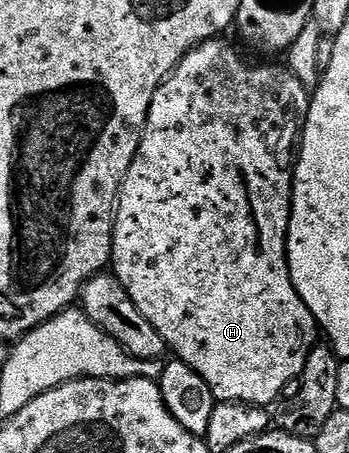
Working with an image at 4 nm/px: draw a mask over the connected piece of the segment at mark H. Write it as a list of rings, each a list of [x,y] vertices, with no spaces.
[[[216,38],[206,40],[204,44],[198,44],[194,50],[188,52],[187,56],[182,60],[170,76],[164,80],[163,85],[157,90],[157,94],[153,94],[153,102],[149,106],[149,114],[147,115],[147,124],[143,128],[143,140],[139,144],[139,153],[133,158],[133,162],[129,166],[129,170],[125,174],[123,184],[119,188],[119,198],[115,209],[115,233],[113,234],[113,242],[111,243],[111,264],[113,265],[113,274],[121,282],[121,286],[125,286],[128,298],[133,302],[133,306],[137,306],[137,310],[141,310],[141,314],[145,314],[145,318],[149,322],[153,322],[153,330],[157,330],[157,334],[161,334],[161,338],[167,344],[168,349],[177,357],[181,363],[188,364],[201,379],[208,384],[209,390],[212,391],[216,401],[220,404],[257,404],[260,406],[271,406],[282,397],[285,386],[291,380],[298,380],[305,366],[305,358],[310,349],[314,348],[317,343],[317,325],[313,314],[309,310],[309,306],[305,306],[305,302],[301,302],[301,298],[297,294],[297,290],[291,281],[291,271],[287,265],[287,231],[289,230],[289,222],[291,221],[291,186],[295,183],[295,161],[299,145],[303,139],[303,127],[307,121],[307,111],[311,108],[311,96],[309,90],[305,86],[301,86],[301,82],[292,74],[290,68],[275,64],[250,64],[247,60],[239,57],[239,52],[235,48],[230,48],[226,44],[226,39]]]

